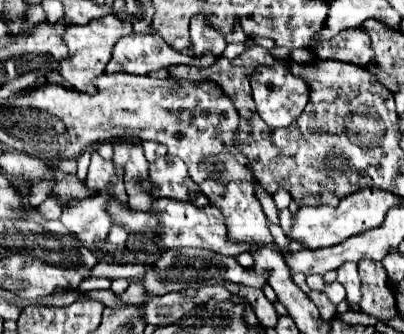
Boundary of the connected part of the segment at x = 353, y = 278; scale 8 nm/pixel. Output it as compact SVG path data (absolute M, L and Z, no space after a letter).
M345 262L340 268L338 268L337 281L343 284L345 290L347 290L347 302L349 302L349 305L354 311L360 312L359 288L361 288L361 282L357 263Z

